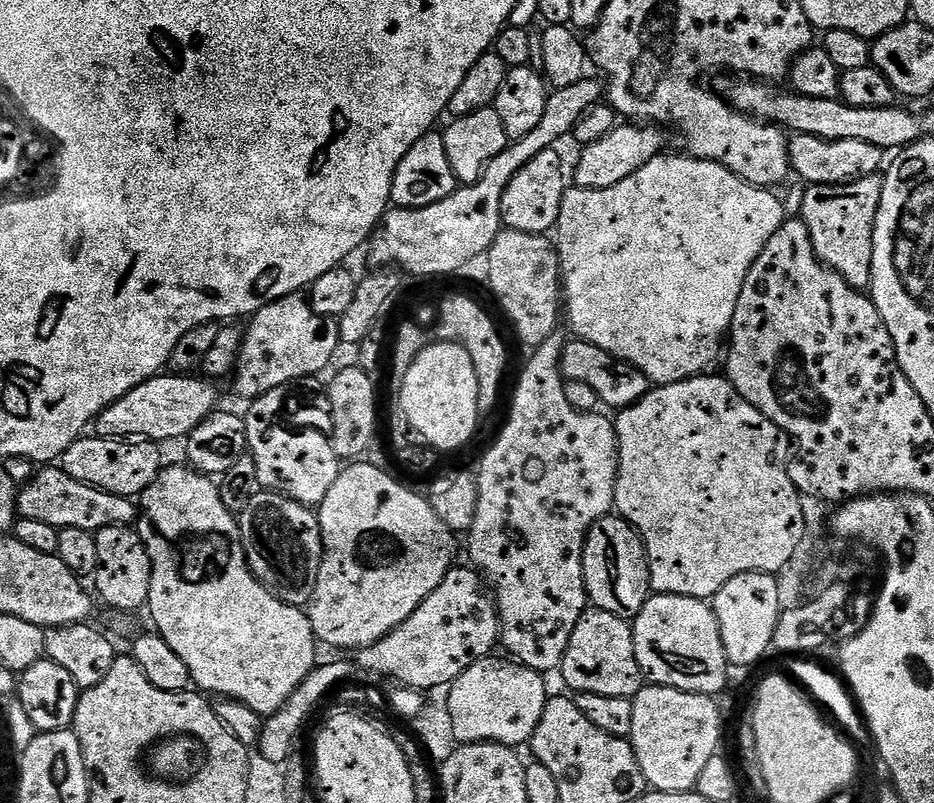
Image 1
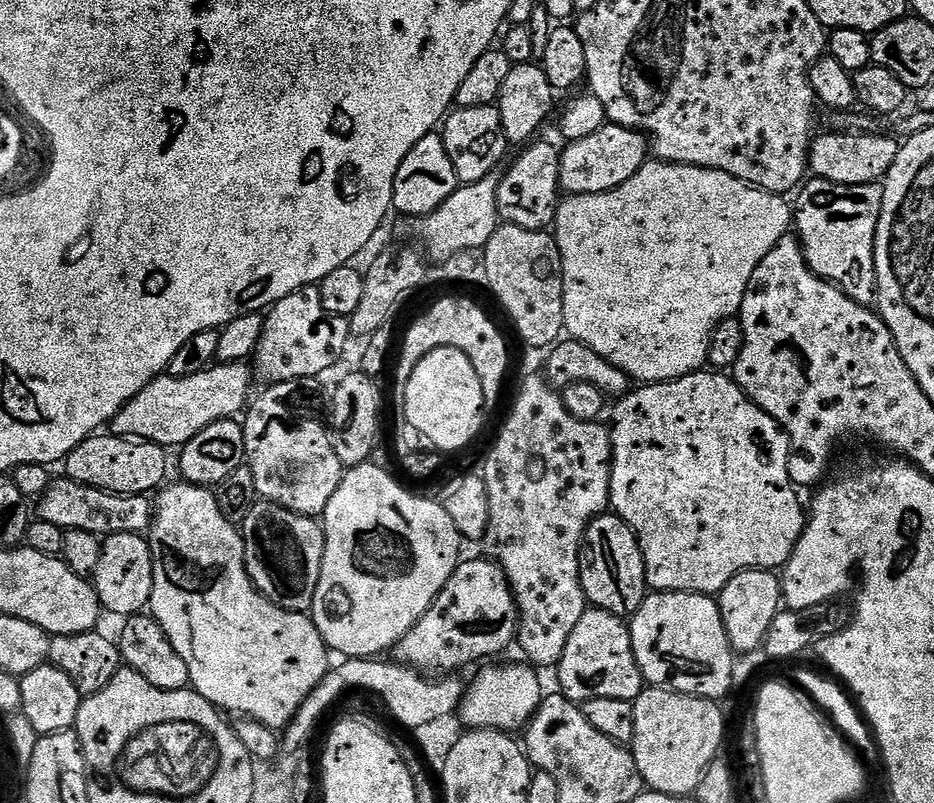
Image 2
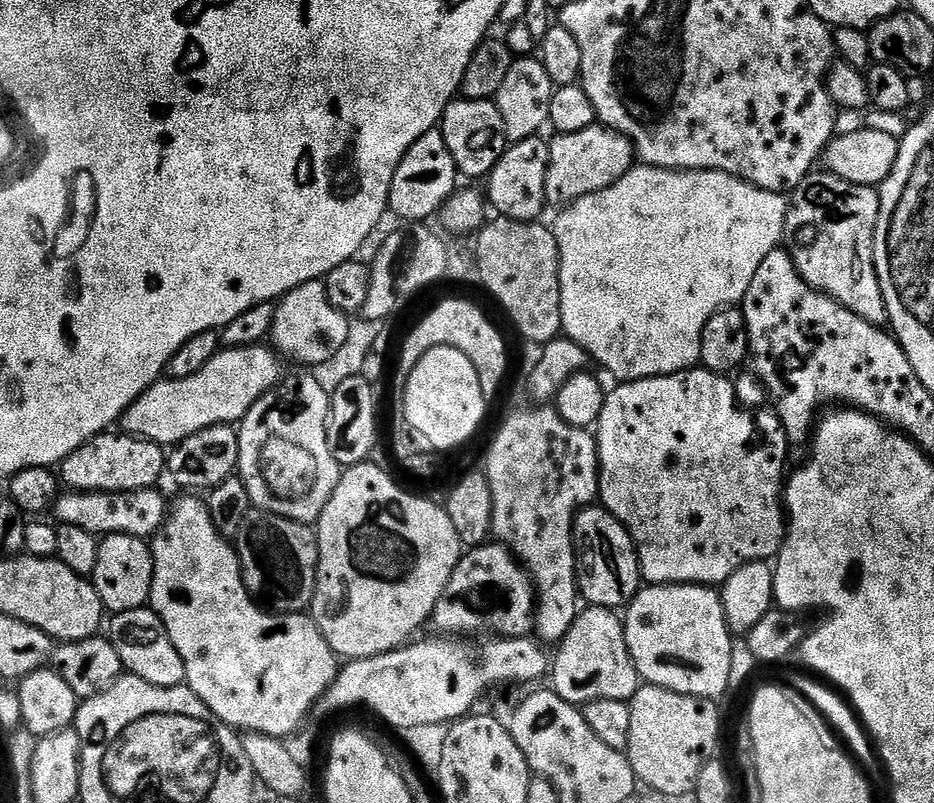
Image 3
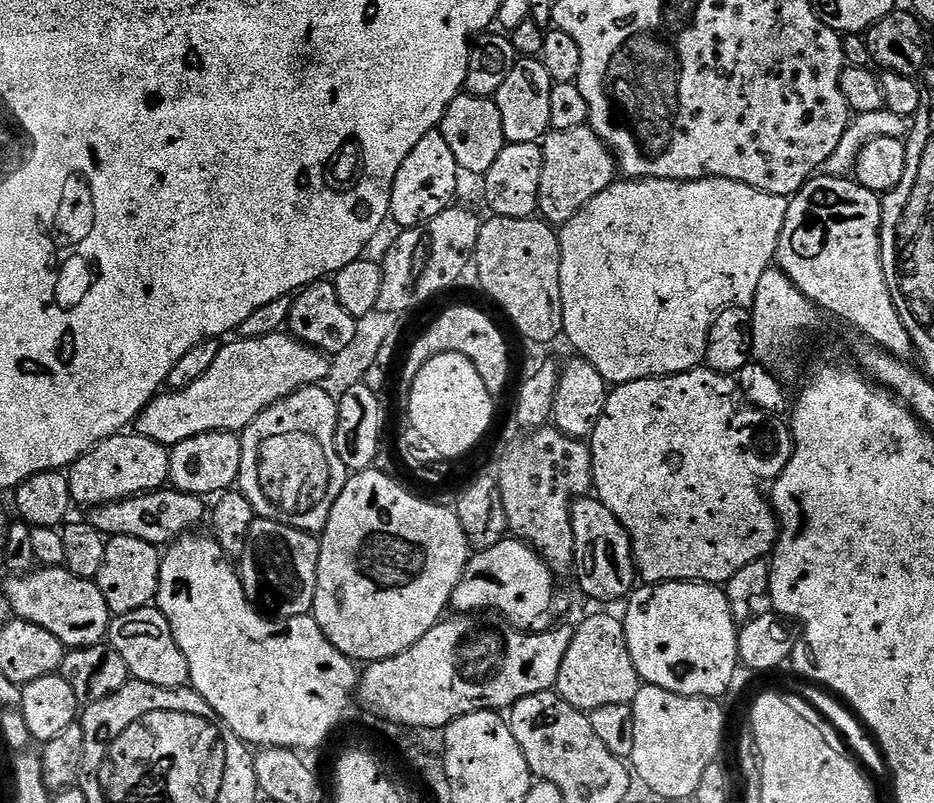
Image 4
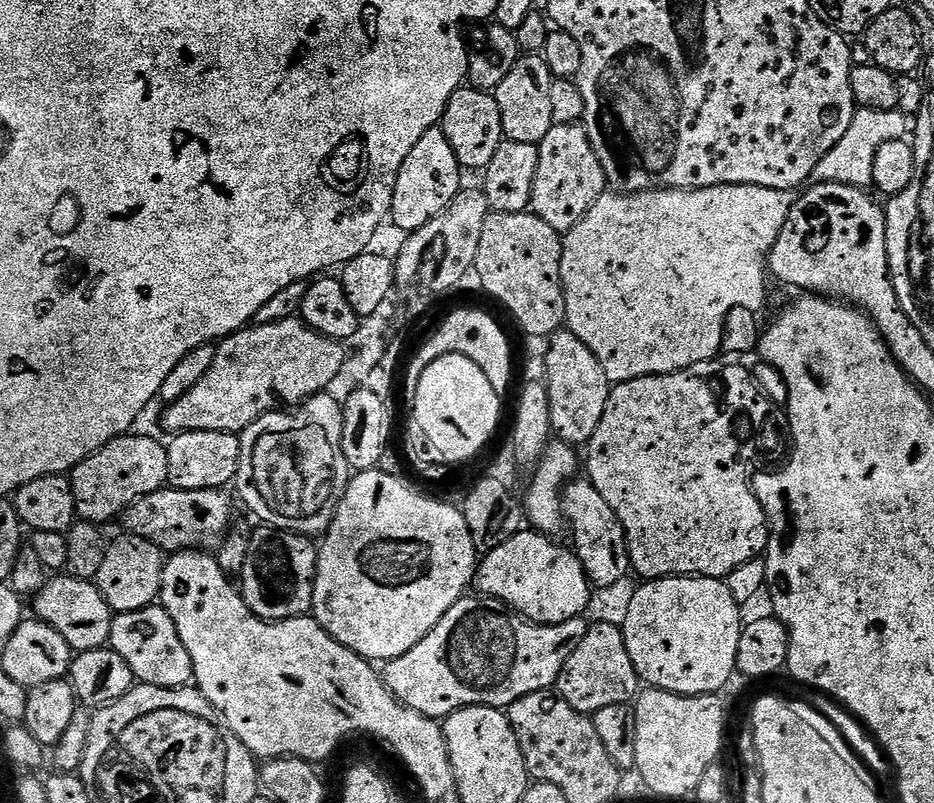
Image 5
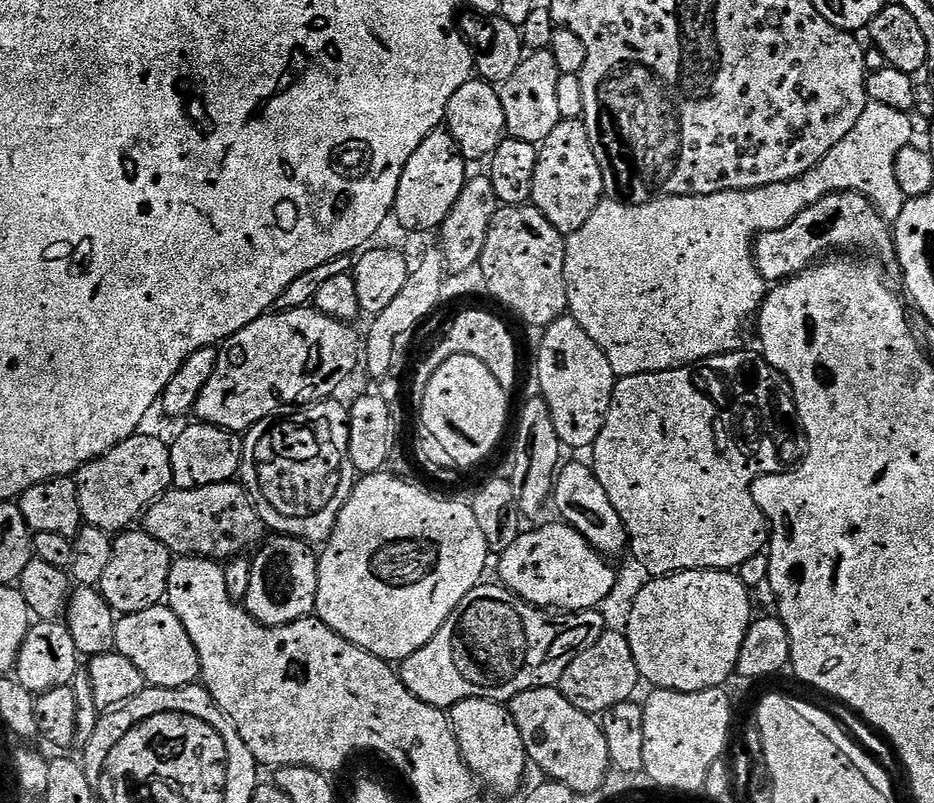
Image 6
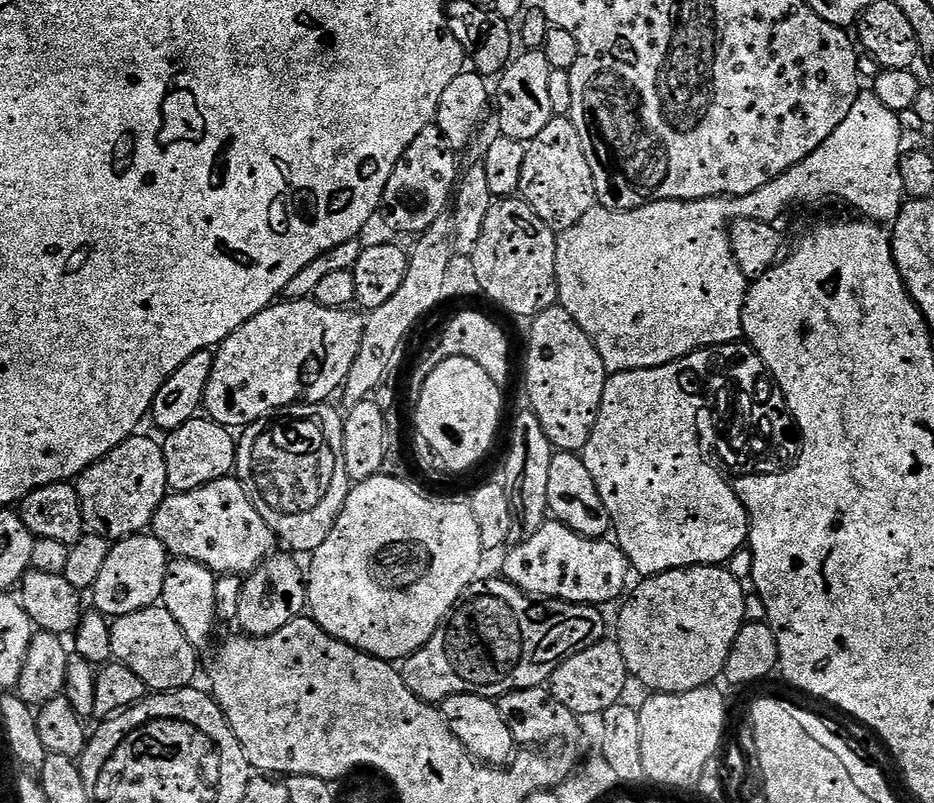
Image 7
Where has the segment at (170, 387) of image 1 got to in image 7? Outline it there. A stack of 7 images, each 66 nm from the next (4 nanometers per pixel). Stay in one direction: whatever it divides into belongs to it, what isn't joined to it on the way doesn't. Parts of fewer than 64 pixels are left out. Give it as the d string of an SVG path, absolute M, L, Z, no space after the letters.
M312 298L281 299L261 310L254 318L250 318L250 322L234 330L234 334L226 337L215 349L214 370L210 370L203 411L211 419L217 420L223 428L243 430L256 420L293 407L299 400L319 404L332 398L328 396L343 389L351 366L359 357L359 347L362 346L365 317L359 311L352 311L356 310L351 307L327 308Z

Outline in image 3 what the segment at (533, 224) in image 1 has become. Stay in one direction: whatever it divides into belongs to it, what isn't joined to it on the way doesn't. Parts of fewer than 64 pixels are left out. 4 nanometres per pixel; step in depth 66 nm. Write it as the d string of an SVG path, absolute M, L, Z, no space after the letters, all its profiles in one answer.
M537 134L509 143L502 158L494 166L494 170L486 177L486 200L497 208L499 215L505 220L517 220L531 224L541 219L544 208L548 204L546 198L546 176L550 166L549 141Z

